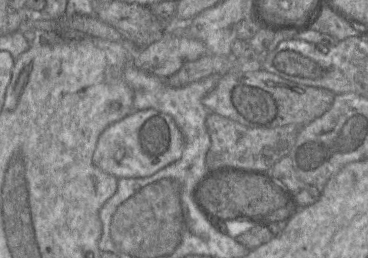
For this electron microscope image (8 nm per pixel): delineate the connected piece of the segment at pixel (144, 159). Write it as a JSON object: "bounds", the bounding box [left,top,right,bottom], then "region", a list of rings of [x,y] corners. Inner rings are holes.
{"bounds":[92,109,184,179],"region":[[[146,109],[132,111],[106,127],[98,137],[92,161],[118,179],[144,178],[179,160],[183,149],[184,138],[173,118],[155,109]]]}

